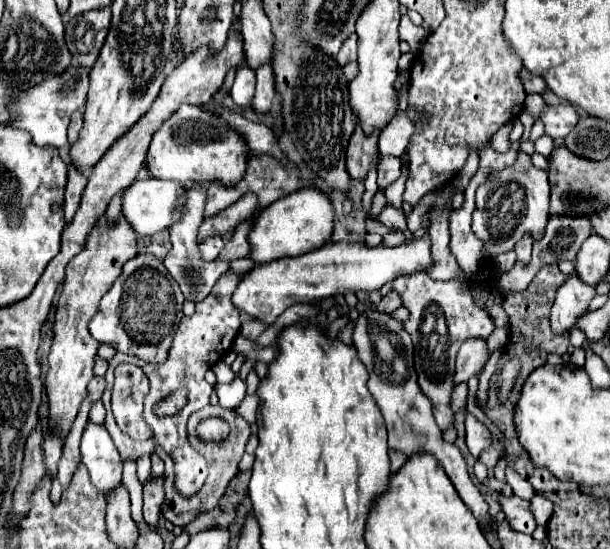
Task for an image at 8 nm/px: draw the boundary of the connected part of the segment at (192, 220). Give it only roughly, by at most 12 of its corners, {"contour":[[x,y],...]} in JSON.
{"contour":[[188,189],[170,227],[164,267],[188,301],[208,297],[230,261],[204,261],[196,245],[206,191]]}

